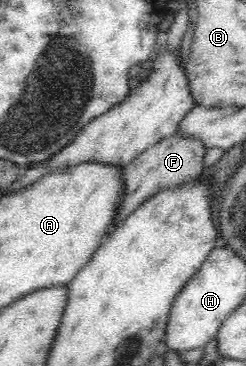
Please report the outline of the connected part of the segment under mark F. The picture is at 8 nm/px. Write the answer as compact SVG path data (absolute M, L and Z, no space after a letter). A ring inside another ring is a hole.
M173 134L160 143L144 150L135 160L132 160L122 169L121 178L124 184L121 203L116 207L113 223L108 229L107 235L115 232L125 222L129 214L133 214L147 200L157 196L159 192L171 190L171 188L183 188L183 185L191 184L201 174L203 166L203 154L205 147L195 137L179 137Z

